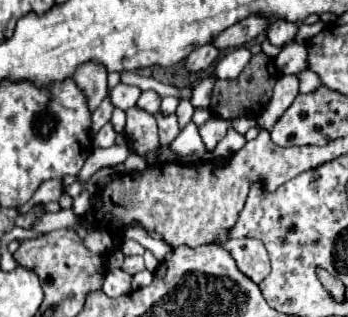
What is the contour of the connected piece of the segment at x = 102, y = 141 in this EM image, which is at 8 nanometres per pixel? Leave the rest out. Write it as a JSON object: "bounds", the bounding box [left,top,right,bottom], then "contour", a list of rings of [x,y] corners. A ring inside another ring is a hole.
{"bounds":[93,123,117,147],"contour":[[[107,123],[99,129],[99,133],[95,133],[93,145],[95,147],[111,147],[111,145],[115,145],[115,137],[117,137],[117,133],[113,131],[113,125]]]}

